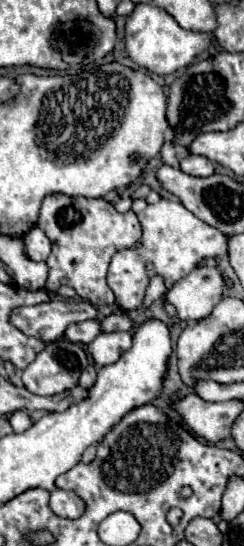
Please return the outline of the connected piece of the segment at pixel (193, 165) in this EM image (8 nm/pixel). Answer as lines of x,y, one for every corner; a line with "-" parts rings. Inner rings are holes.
190,154
190,156
180,160
180,170
190,174
190,176
212,176
214,174
214,162
204,158
204,156

